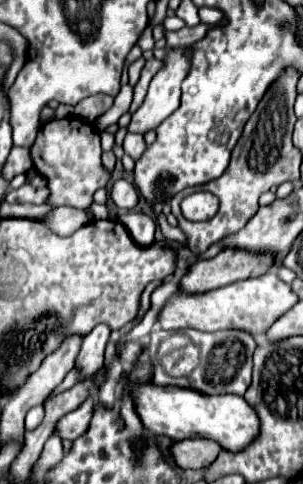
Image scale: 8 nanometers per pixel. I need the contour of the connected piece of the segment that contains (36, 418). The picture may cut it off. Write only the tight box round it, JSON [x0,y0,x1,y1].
[26,406,44,430]

